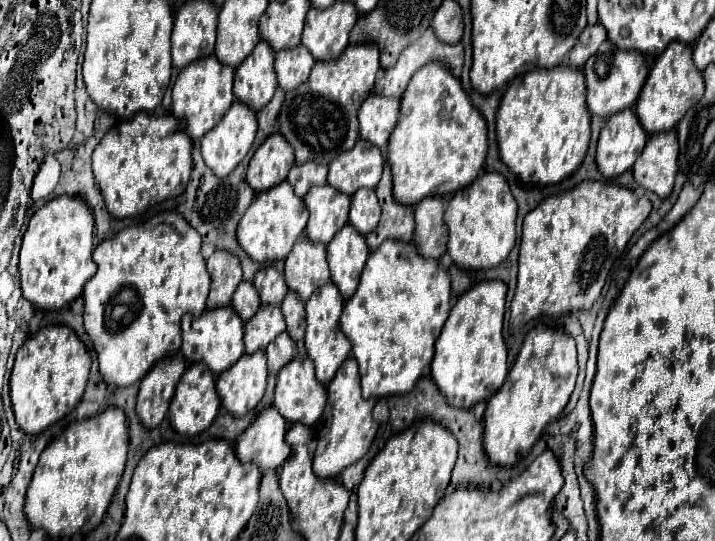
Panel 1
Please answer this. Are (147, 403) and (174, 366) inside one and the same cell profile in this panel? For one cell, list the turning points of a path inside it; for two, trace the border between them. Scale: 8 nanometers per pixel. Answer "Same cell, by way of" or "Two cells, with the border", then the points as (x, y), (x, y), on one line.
Same cell, by way of (145, 405), (140, 403), (146, 388)

